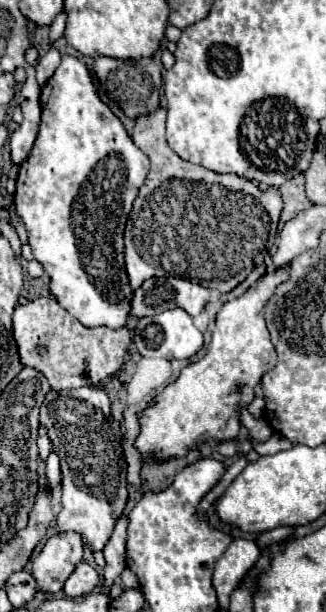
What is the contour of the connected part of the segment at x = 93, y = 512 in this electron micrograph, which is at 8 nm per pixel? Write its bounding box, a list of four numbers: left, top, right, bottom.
[41,386,127,552]

